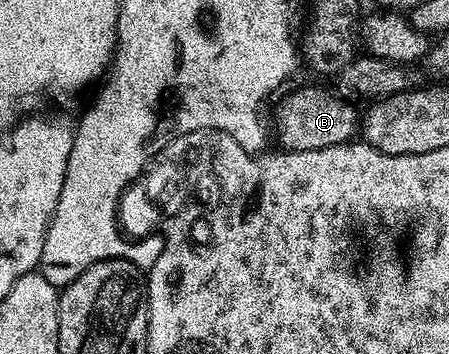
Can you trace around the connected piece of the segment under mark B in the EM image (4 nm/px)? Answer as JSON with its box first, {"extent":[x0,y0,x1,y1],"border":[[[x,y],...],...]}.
{"extent":[274,87,360,151],"border":[[[302,87],[279,105],[278,112],[274,115],[274,127],[278,130],[278,139],[286,151],[328,149],[349,143],[359,134],[360,111],[354,108],[357,106],[333,90],[330,91],[325,91],[322,87]]]}

